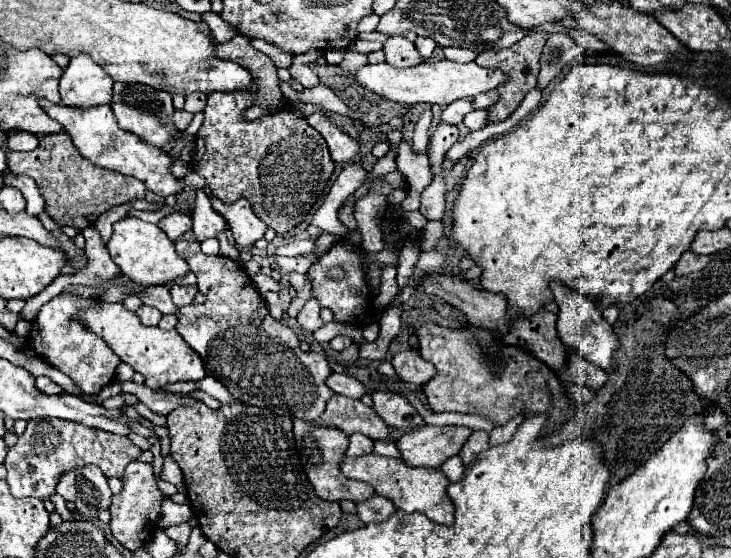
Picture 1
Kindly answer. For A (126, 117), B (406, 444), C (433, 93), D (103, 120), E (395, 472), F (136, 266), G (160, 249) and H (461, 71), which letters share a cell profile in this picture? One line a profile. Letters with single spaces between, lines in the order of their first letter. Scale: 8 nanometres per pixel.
A
B
C H
D
E
F G

